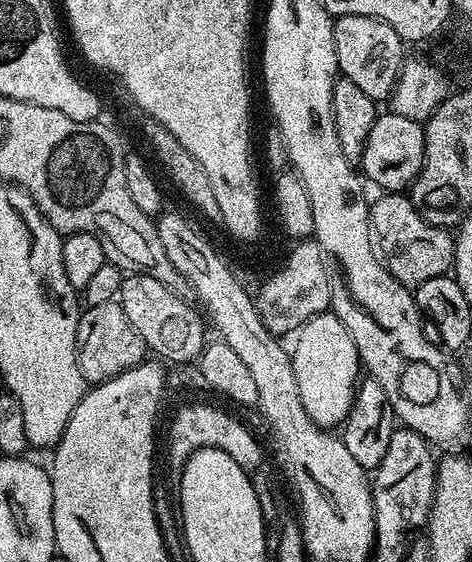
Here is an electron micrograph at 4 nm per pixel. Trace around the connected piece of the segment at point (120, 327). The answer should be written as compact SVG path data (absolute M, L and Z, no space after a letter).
M119 299L98 302L98 306L87 306L80 313L76 335L76 357L82 370L82 378L89 385L101 384L103 380L117 376L145 359L146 349L142 334L130 326L126 310L122 310Z

